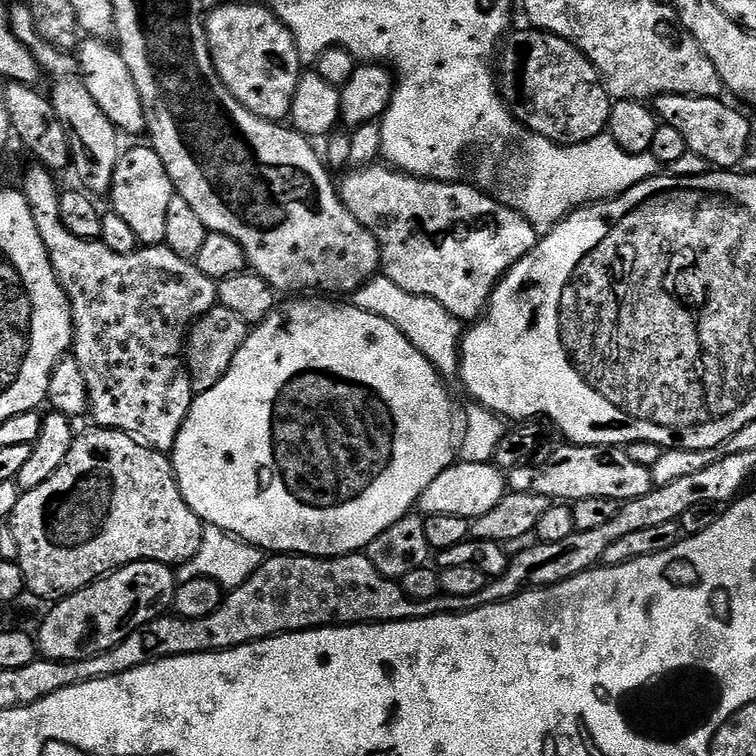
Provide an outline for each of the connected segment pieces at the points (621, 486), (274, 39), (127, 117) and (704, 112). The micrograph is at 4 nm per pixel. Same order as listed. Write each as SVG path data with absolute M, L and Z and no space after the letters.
M572 444L552 452L541 464L525 462L511 469L506 484L513 492L542 494L553 502L575 502L582 498L614 498L618 501L633 500L650 494L652 469L638 466L630 459L627 450L620 446L603 444Z
M258 2L252 4L224 4L212 13L207 13L206 27L208 29L208 49L220 82L225 84L246 110L258 114L263 120L280 122L292 111L294 90L302 75L302 61L290 30L269 8L264 8Z
M88 38L78 49L78 71L84 77L86 90L102 106L102 114L110 118L110 122L121 133L136 136L147 129L148 123L144 117L142 98L138 94L138 86L134 86L134 78L130 78L130 66L122 58L122 54L104 38Z
M658 96L654 100L654 111L663 123L674 126L686 138L686 146L689 153L702 159L716 170L736 170L743 165L744 158L748 154L748 145L753 143L752 124L736 108L723 104L723 99L702 98L701 96Z

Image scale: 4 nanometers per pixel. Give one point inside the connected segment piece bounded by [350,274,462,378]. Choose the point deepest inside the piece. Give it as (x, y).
(431, 329)

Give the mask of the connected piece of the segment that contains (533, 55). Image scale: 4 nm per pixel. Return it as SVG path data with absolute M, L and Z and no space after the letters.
M531 26L525 29L525 32L512 30L505 35L494 64L500 96L505 106L512 111L513 118L528 131L553 140L555 144L585 144L587 140L605 135L613 101L596 67L569 40L564 40L552 32L541 32Z

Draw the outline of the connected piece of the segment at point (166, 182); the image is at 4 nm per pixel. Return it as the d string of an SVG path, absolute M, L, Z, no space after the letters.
M150 146L121 151L120 161L114 170L110 193L111 211L118 214L134 230L137 241L144 246L160 246L166 238L166 214L174 195L172 179L162 166L162 158Z

